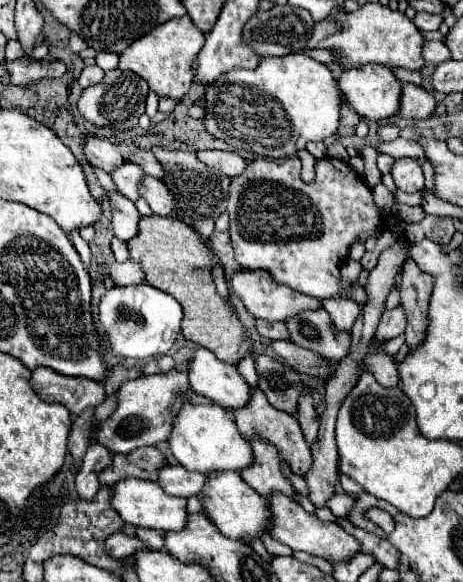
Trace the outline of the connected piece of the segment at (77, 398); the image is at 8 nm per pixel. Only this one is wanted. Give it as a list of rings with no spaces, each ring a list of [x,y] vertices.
[[[36,368],[30,384],[34,392],[46,402],[60,402],[74,416],[88,406],[100,406],[104,400],[104,384],[90,378],[72,378],[54,372],[52,368]]]

